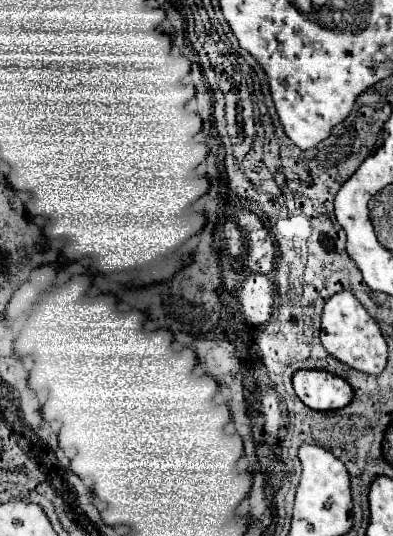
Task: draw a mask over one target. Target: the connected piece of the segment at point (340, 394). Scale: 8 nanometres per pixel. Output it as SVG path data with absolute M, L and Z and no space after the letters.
M300 369L292 377L292 387L300 401L316 411L340 409L352 401L350 385L328 371Z

